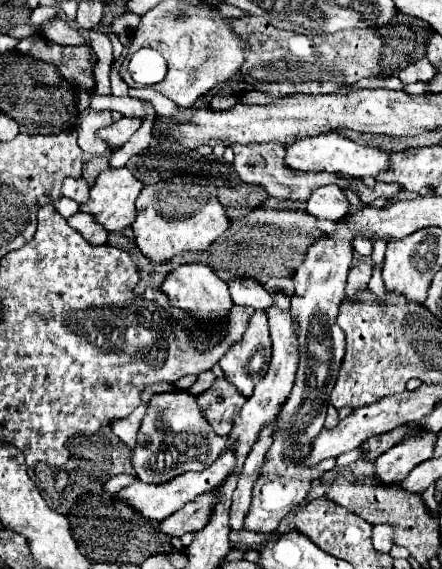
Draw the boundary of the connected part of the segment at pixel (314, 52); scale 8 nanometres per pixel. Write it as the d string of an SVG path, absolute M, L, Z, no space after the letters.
M246 16L240 20L234 20L234 30L248 38L250 50L246 52L246 62L242 66L242 76L246 82L254 84L256 90L268 92L268 94L332 94L344 84L354 84L360 78L370 78L370 76L388 76L388 72L382 72L378 62L380 62L380 52L382 52L382 42L376 32L370 28L362 30L340 30L334 34L300 34L292 30L280 30L274 28L266 18L258 16Z

